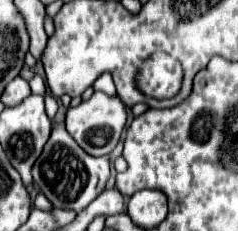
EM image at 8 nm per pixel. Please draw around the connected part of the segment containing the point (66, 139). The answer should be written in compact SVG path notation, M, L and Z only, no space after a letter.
M55 125L51 137L41 153L41 157L33 165L33 181L41 187L41 193L53 203L57 209L85 209L95 197L105 191L107 179L111 175L109 157L93 157L87 155L65 131L65 125Z

